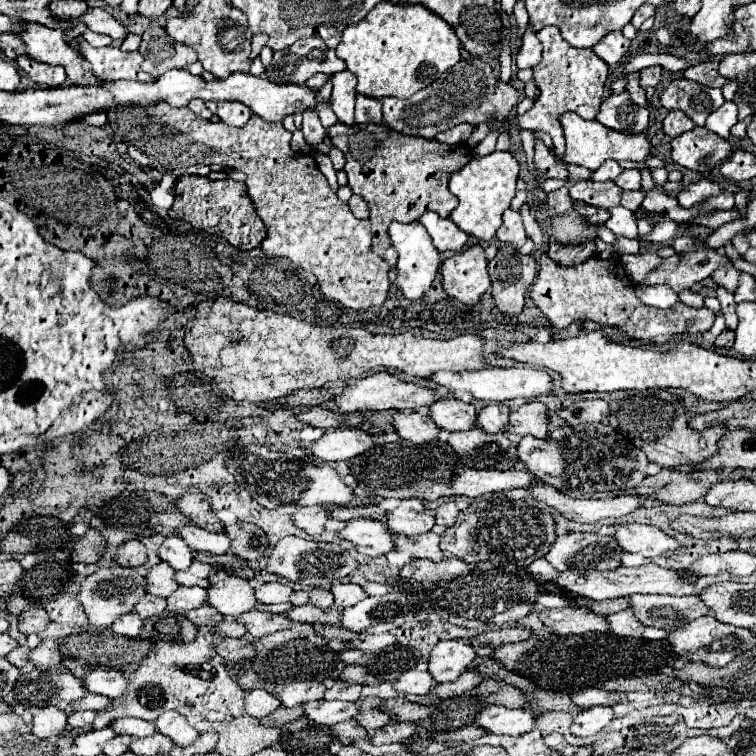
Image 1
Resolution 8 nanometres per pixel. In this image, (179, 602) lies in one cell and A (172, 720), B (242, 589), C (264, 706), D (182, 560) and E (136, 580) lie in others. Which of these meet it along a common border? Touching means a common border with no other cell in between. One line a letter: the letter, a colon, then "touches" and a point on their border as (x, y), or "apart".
A: apart
B: touches (206, 595)
C: apart
D: apart
E: apart

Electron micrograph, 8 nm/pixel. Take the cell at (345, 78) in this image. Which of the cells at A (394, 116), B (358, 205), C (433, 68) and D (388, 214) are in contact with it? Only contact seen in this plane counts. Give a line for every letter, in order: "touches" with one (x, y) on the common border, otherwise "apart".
A: apart
B: apart
C: touches (355, 78)
D: touches (346, 124)

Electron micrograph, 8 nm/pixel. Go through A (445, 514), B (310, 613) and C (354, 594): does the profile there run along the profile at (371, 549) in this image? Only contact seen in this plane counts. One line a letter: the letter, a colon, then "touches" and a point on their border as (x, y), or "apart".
A: apart
B: apart
C: apart

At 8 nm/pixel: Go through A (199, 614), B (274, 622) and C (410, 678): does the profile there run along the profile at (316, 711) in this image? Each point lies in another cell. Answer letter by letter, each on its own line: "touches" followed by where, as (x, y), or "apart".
A: apart
B: apart
C: apart

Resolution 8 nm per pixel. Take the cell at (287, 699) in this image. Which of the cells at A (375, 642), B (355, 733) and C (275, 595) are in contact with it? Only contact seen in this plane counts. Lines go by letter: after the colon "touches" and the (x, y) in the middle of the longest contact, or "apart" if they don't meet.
A: apart
B: apart
C: apart

